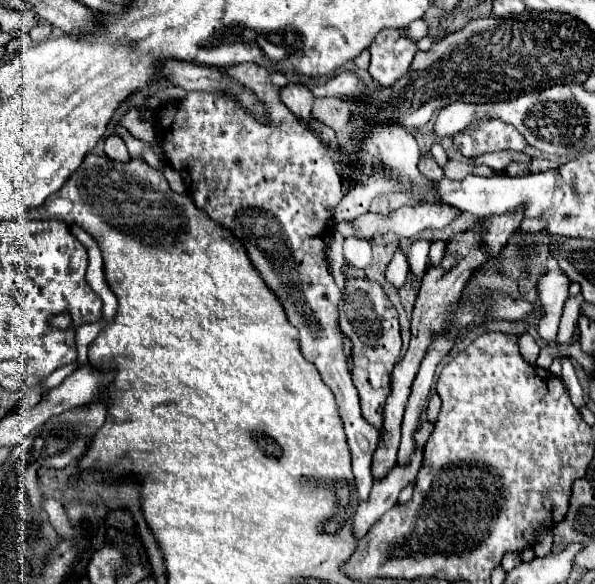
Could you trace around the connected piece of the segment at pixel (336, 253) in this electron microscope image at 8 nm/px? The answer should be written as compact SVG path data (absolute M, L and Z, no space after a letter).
M335 228L332 235L332 241L330 242L330 247L328 247L328 264L330 265L330 272L334 277L334 282L340 288L341 292L345 291L345 281L342 277L340 271L342 265L345 262L343 256L343 243L345 238L343 235Z

